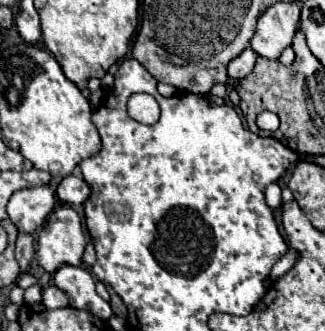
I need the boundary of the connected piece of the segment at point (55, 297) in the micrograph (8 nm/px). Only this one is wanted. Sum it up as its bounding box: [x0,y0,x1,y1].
[42,284,68,308]

